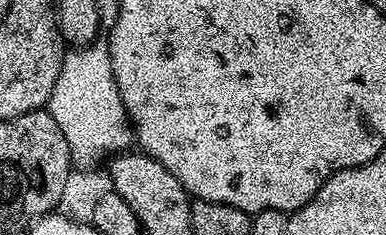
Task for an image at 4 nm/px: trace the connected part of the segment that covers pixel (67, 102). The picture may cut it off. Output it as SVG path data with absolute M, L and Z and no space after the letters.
M107 42L88 43L85 47L69 50L62 61L58 81L48 98L46 109L58 121L62 137L70 145L73 164L80 169L92 169L105 155L111 157L124 153L133 146L132 121L124 112L122 97L114 81L114 69L110 63Z

